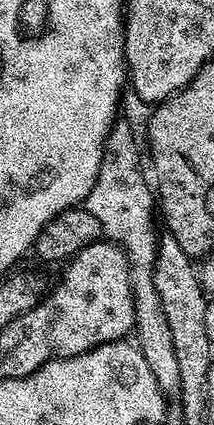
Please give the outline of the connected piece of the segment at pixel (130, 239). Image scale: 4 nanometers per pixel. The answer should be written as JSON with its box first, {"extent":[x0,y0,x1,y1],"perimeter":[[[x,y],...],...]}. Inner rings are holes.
{"extent":[85,117,181,397],"perimeter":[[[123,117],[116,118],[115,124],[113,124],[113,126],[111,127],[111,131],[109,132],[109,134],[107,134],[107,141],[106,141],[105,145],[103,146],[103,160],[101,161],[101,169],[97,173],[97,181],[93,185],[93,189],[90,191],[90,193],[88,193],[88,195],[86,197],[85,209],[89,213],[93,213],[93,217],[97,217],[97,221],[99,222],[99,224],[101,225],[101,229],[103,230],[103,235],[106,236],[106,238],[108,240],[110,240],[110,242],[115,243],[127,255],[127,260],[129,261],[129,265],[131,266],[131,292],[133,293],[133,301],[135,302],[135,326],[133,328],[134,342],[137,344],[139,350],[142,351],[143,356],[145,357],[145,361],[149,365],[149,369],[153,373],[153,377],[157,381],[157,385],[160,387],[160,389],[162,389],[164,396],[172,397],[171,395],[173,395],[173,397],[175,397],[175,396],[178,396],[180,394],[179,386],[181,385],[181,369],[179,369],[177,367],[177,353],[175,352],[174,345],[173,345],[173,333],[171,333],[169,331],[169,321],[167,321],[165,319],[165,309],[161,309],[161,297],[157,297],[157,285],[153,285],[153,269],[155,268],[155,262],[157,261],[157,249],[159,248],[159,236],[161,234],[160,228],[159,229],[155,228],[155,219],[156,219],[156,223],[157,223],[157,195],[156,195],[156,192],[153,190],[152,184],[149,182],[149,179],[148,179],[149,184],[147,184],[147,179],[145,176],[143,176],[143,163],[141,160],[139,160],[139,155],[141,155],[141,149],[137,145],[136,138],[133,137],[133,132],[132,132],[131,128],[129,127],[129,125],[127,124],[126,120]]]}

